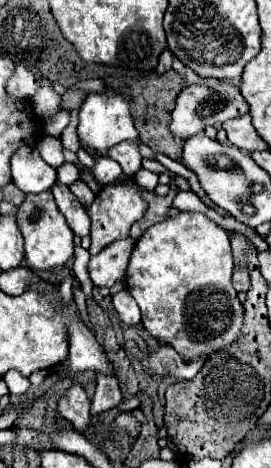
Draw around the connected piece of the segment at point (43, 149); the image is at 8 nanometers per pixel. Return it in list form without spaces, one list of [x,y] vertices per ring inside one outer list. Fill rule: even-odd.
[[[44,136],[44,138],[38,142],[38,152],[40,152],[42,160],[48,162],[52,168],[60,168],[60,166],[64,164],[62,142],[60,142],[60,138]]]

